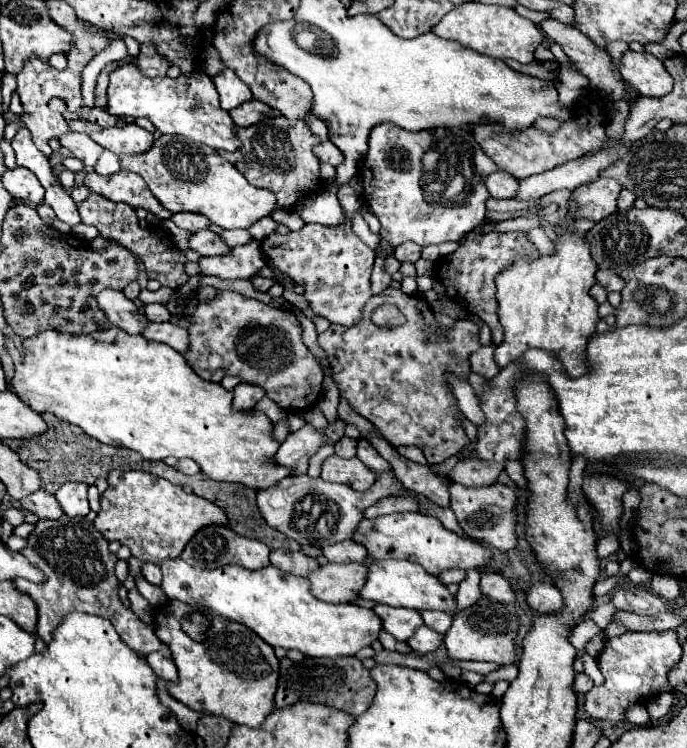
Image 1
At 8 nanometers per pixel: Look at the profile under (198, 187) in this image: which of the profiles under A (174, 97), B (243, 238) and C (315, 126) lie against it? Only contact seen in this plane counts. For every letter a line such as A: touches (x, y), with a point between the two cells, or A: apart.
A: touches (192, 140)
B: touches (235, 228)
C: apart

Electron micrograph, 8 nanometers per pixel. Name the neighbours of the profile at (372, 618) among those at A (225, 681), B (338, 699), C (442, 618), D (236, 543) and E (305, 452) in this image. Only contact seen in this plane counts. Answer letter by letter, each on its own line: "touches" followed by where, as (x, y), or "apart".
A: touches (247, 627)
B: touches (330, 657)
C: apart
D: touches (221, 566)
E: apart

